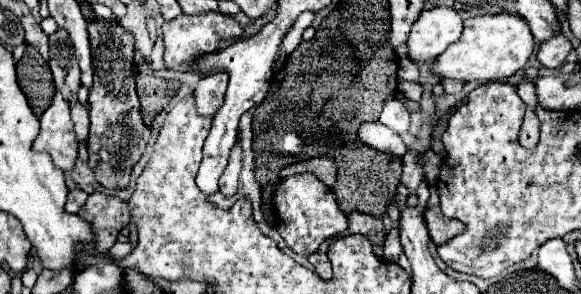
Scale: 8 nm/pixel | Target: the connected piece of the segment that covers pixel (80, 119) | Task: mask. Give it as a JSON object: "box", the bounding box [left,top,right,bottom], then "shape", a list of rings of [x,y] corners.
{"box":[71,101,89,143],"shape":[[[73,101],[71,119],[75,123],[75,133],[77,133],[79,143],[85,141],[87,135],[89,135],[89,113],[87,113],[87,107],[83,107],[79,101]]]}

